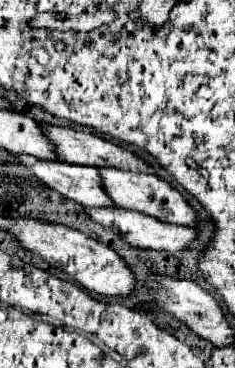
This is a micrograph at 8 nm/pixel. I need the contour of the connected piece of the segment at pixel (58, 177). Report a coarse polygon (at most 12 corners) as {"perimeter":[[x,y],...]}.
{"perimeter":[[18,161],[50,189],[84,207],[114,207],[96,167]]}

